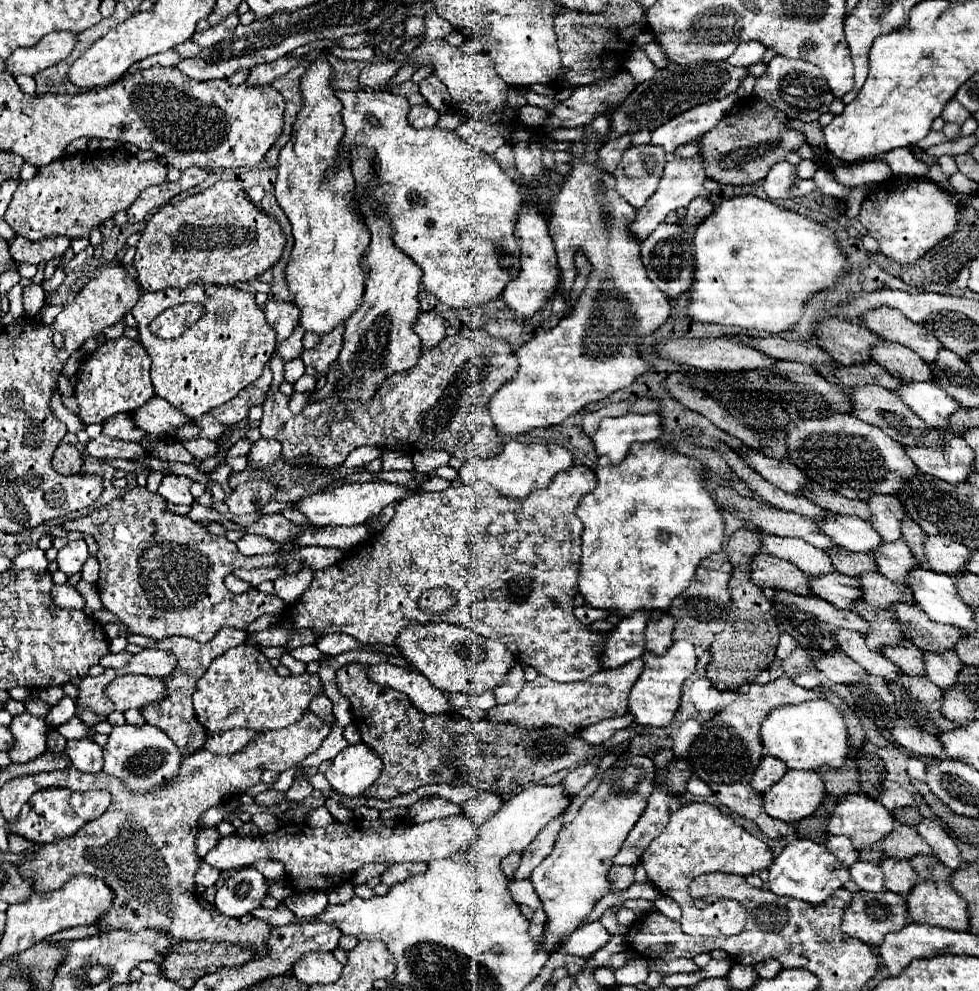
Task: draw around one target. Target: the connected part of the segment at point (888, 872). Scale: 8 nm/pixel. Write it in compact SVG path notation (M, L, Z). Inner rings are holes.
M884 859L880 869L886 875L886 889L894 891L898 895L906 895L912 891L912 887L918 883L918 875L910 867L910 861L906 859Z

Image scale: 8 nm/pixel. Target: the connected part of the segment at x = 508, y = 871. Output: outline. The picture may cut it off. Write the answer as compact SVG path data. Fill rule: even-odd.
M512 853L512 855L508 855L508 857L502 861L502 871L504 871L504 875L506 875L508 879L516 873L516 869L518 869L518 865L520 865L520 859L522 859L522 855Z

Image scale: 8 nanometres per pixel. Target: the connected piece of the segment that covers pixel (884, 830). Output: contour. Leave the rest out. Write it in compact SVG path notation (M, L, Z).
M866 795L844 797L836 805L836 811L828 823L830 835L850 837L856 849L866 849L882 841L894 831L894 827L896 819L892 813Z

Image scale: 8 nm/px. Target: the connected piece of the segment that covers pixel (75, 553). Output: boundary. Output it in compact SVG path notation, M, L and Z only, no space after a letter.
M70 541L64 549L58 551L58 569L64 571L68 577L82 571L82 565L88 559L88 547L86 541Z

